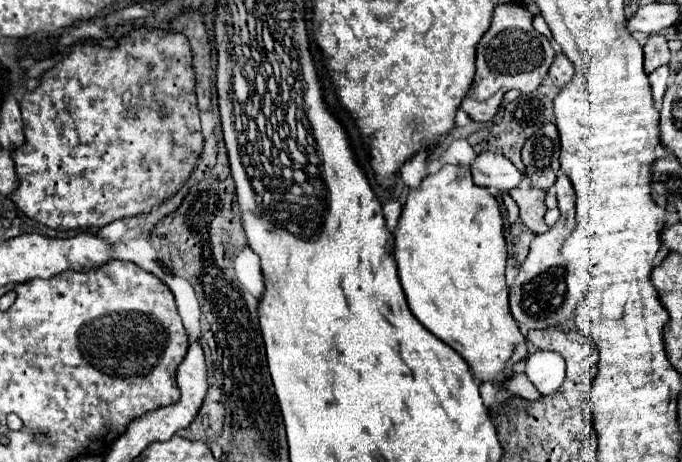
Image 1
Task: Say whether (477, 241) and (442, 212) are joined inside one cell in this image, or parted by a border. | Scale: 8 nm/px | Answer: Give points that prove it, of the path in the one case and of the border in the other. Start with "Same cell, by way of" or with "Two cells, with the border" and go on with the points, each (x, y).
Same cell, by way of (461, 226)

